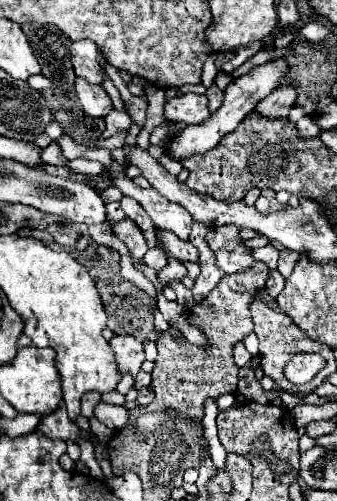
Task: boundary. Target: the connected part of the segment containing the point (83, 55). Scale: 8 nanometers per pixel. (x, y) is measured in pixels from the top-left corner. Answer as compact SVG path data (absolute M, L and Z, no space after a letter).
M90 39L74 41L70 45L72 55L72 67L78 77L88 79L90 83L102 83L102 69L98 63L98 47Z

